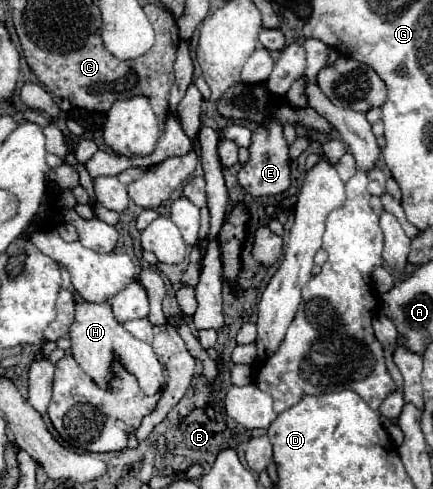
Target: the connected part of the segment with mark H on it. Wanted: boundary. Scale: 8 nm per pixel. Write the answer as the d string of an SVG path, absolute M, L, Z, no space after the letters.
M79 300L77 308L75 308L75 320L71 324L71 354L73 358L79 362L79 366L101 386L105 388L109 384L111 378L111 364L113 364L113 356L117 354L117 358L121 360L121 364L125 366L125 370L129 370L131 374L137 376L139 386L145 394L155 394L159 388L165 386L165 376L163 376L163 366L159 364L151 344L137 340L131 332L127 332L113 316L113 310L109 308L109 302L85 302Z

